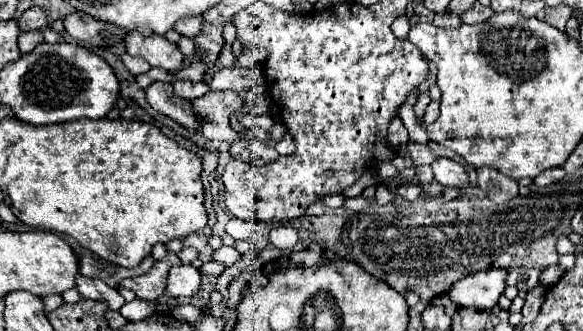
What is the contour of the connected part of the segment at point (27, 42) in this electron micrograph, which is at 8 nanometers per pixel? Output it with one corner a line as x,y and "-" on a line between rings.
27,31
27,33
21,33
19,35
19,41
17,43
19,43
19,51
21,53
29,53
29,51
35,49
37,43
43,43
43,37
37,31

